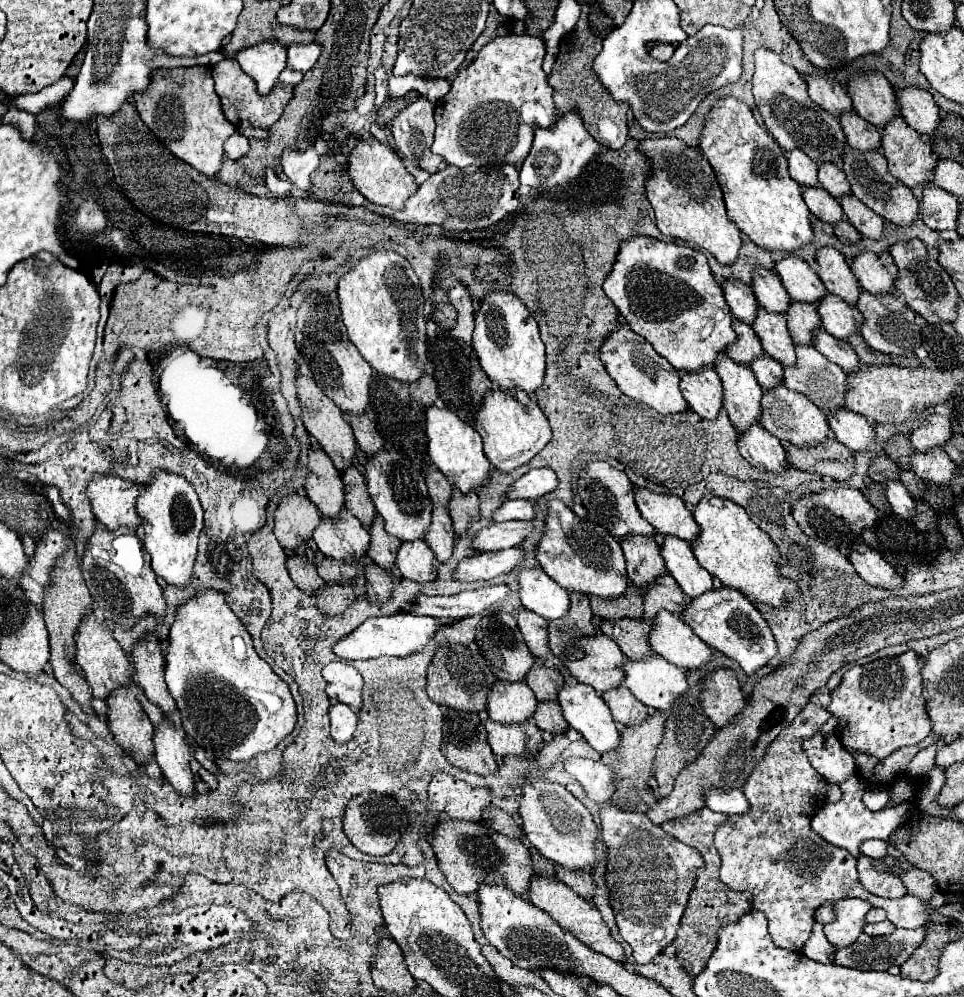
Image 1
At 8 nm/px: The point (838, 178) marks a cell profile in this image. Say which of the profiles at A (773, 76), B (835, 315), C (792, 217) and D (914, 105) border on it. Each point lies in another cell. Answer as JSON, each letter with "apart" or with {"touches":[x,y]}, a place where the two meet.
{"A":{"touches":[829,161]},"B":"apart","C":"apart","D":"apart"}

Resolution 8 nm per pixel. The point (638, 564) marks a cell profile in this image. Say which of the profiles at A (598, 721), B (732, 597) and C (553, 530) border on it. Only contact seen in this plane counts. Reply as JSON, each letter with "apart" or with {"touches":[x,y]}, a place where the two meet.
{"A":"apart","B":"apart","C":{"touches":[624,559]}}

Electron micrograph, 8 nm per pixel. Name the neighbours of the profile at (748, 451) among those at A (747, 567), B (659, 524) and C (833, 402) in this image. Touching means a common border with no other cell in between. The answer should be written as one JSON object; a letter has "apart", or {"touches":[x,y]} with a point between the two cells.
{"A":"apart","B":"apart","C":"apart"}

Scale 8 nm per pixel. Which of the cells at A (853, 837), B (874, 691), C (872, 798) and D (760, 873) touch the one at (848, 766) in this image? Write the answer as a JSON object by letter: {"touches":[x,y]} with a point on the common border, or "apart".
{"A":{"touches":[848,778]},"B":{"touches":[843,745]},"C":"apart","D":{"touches":[808,758]}}

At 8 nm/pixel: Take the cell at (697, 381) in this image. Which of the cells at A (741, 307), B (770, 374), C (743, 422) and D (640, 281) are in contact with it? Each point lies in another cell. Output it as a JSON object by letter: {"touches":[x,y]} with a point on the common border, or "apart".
{"A":"apart","B":"apart","C":{"touches":[720,383]},"D":{"touches":[697,369]}}

